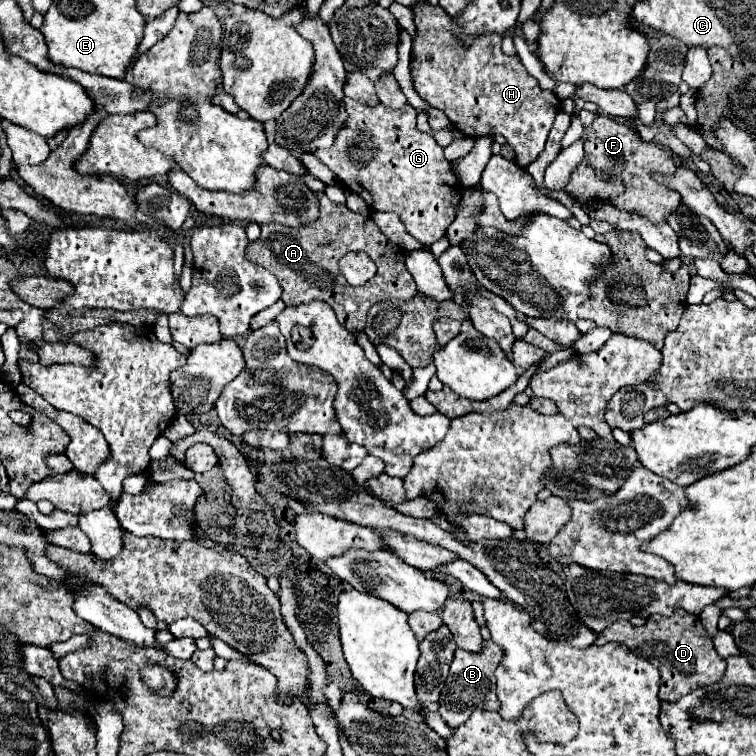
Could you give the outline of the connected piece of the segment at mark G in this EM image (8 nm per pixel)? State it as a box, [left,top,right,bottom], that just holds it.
[311,98,463,244]

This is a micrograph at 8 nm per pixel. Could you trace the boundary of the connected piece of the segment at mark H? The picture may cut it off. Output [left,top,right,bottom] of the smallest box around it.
[411,2,561,168]

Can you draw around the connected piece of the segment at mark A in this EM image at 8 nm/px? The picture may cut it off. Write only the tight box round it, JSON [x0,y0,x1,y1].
[247,192,417,332]

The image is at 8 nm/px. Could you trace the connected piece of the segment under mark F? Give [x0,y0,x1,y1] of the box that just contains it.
[581,116,681,224]

